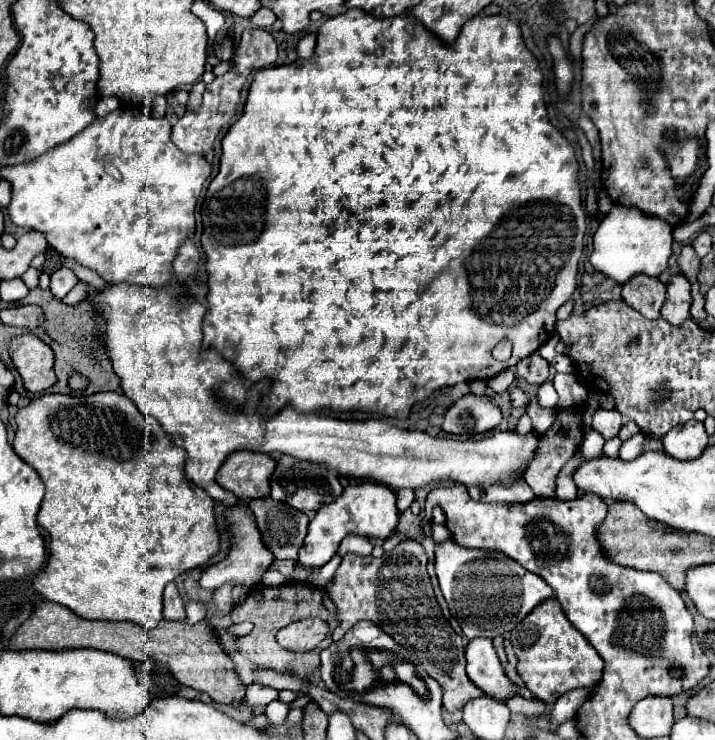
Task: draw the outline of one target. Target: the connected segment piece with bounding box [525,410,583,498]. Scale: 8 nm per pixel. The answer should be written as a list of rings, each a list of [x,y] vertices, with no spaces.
[[[559,412],[555,424],[543,434],[543,444],[539,446],[539,456],[533,460],[533,464],[525,472],[525,482],[531,486],[537,498],[554,498],[555,497],[555,480],[561,468],[565,466],[569,456],[577,452],[577,448],[583,440],[581,432],[581,422],[577,418],[577,412]]]

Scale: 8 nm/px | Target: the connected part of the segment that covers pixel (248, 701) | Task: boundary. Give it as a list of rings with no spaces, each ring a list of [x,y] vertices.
[[[251,684],[247,686],[247,692],[243,696],[243,706],[257,708],[257,706],[267,706],[273,700],[277,700],[277,690],[261,686],[261,684]]]

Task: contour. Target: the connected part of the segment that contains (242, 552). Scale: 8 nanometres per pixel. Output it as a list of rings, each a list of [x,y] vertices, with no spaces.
[[[239,504],[237,508],[227,510],[227,524],[229,524],[229,534],[233,538],[233,546],[227,554],[227,558],[215,566],[209,566],[203,576],[201,576],[201,588],[215,592],[227,582],[235,582],[237,586],[255,586],[261,582],[261,576],[267,572],[267,568],[273,562],[273,554],[263,546],[259,530],[255,526],[253,514],[247,510],[245,504]]]

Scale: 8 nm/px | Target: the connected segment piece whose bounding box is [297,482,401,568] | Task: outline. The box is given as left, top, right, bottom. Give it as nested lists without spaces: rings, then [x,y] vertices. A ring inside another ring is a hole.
[[[363,482],[355,486],[347,486],[343,494],[331,502],[325,504],[325,508],[319,508],[315,518],[309,524],[309,534],[305,538],[305,544],[299,552],[297,566],[313,568],[313,566],[325,566],[337,552],[341,540],[349,534],[359,534],[367,538],[389,538],[397,526],[399,526],[399,508],[397,508],[397,496],[391,488],[375,482]]]

